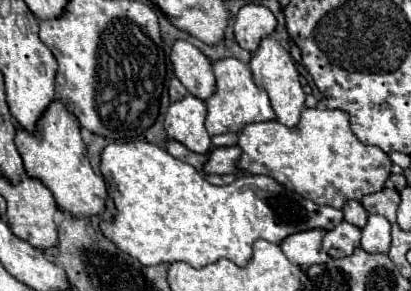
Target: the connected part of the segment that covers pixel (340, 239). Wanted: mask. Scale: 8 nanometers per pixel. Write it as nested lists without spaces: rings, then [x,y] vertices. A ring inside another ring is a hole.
[[[342,221],[324,235],[324,249],[330,257],[346,257],[360,245],[360,229]]]

